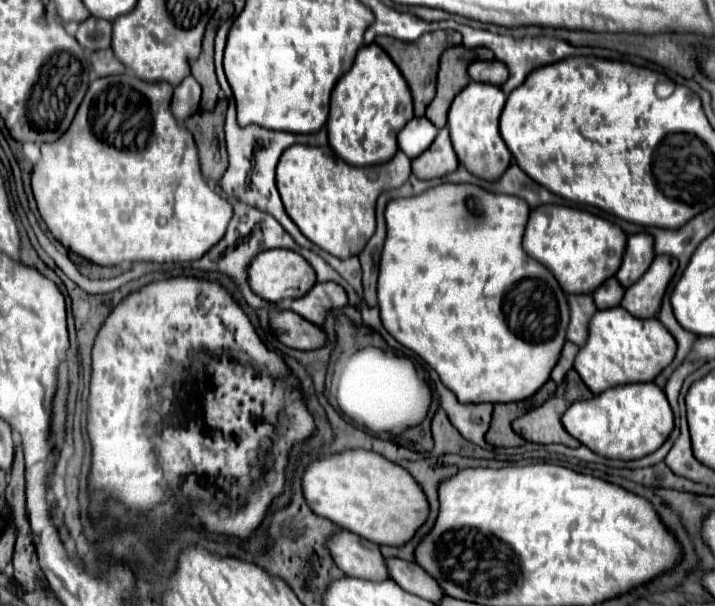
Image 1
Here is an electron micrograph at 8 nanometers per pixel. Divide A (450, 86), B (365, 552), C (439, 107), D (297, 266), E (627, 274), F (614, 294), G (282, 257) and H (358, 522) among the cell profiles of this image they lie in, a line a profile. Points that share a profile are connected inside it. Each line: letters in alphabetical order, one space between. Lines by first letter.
A C
B
D G
E
F
H

